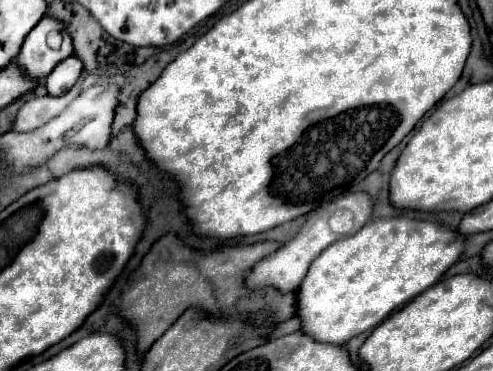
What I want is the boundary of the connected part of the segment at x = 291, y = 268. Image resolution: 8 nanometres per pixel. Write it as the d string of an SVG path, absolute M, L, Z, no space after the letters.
M347 193L339 195L333 201L317 207L307 215L305 225L301 231L287 243L283 243L277 251L267 255L267 259L261 259L251 267L251 273L247 275L247 287L275 287L277 291L295 291L299 283L303 281L311 261L319 257L321 251L325 251L331 243L355 235L371 217L373 203L367 193Z

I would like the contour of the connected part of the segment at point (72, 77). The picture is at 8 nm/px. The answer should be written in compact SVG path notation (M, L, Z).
M73 55L67 57L45 79L47 93L53 95L53 97L61 95L61 93L67 93L75 85L75 81L79 79L81 71L83 71L83 63L79 63L79 59L73 57Z

